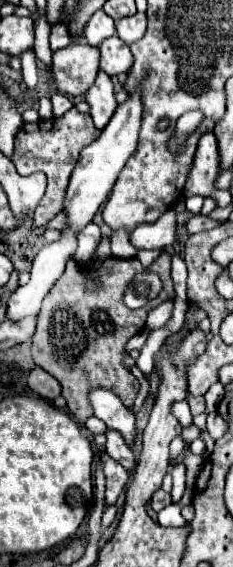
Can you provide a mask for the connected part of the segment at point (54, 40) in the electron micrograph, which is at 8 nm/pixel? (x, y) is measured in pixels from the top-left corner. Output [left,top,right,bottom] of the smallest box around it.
[51,24,71,50]

